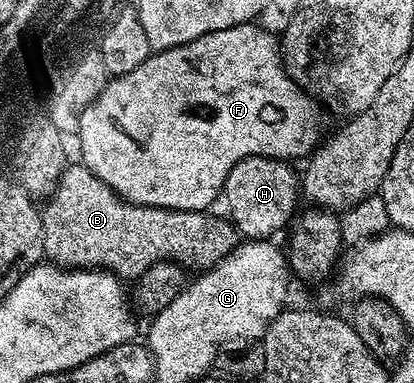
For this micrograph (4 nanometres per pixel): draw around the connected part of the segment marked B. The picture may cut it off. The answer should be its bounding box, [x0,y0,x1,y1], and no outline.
[42,162,237,281]

